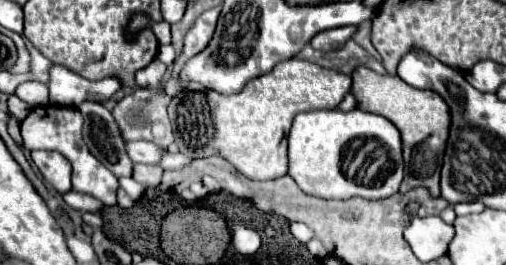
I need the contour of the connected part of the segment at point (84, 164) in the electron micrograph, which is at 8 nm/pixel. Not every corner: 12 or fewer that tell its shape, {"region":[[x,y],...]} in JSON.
{"region":[[68,105],[34,107],[20,123],[22,147],[62,153],[72,189],[116,205],[118,179],[82,141]]}

